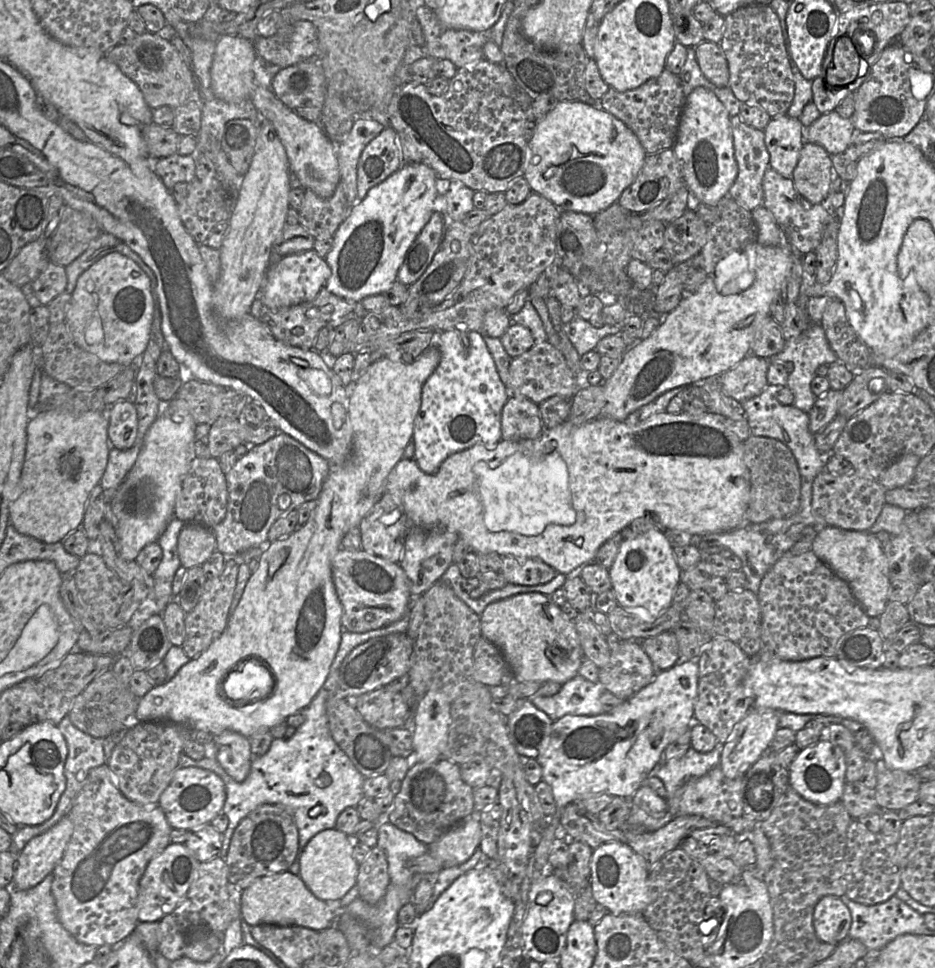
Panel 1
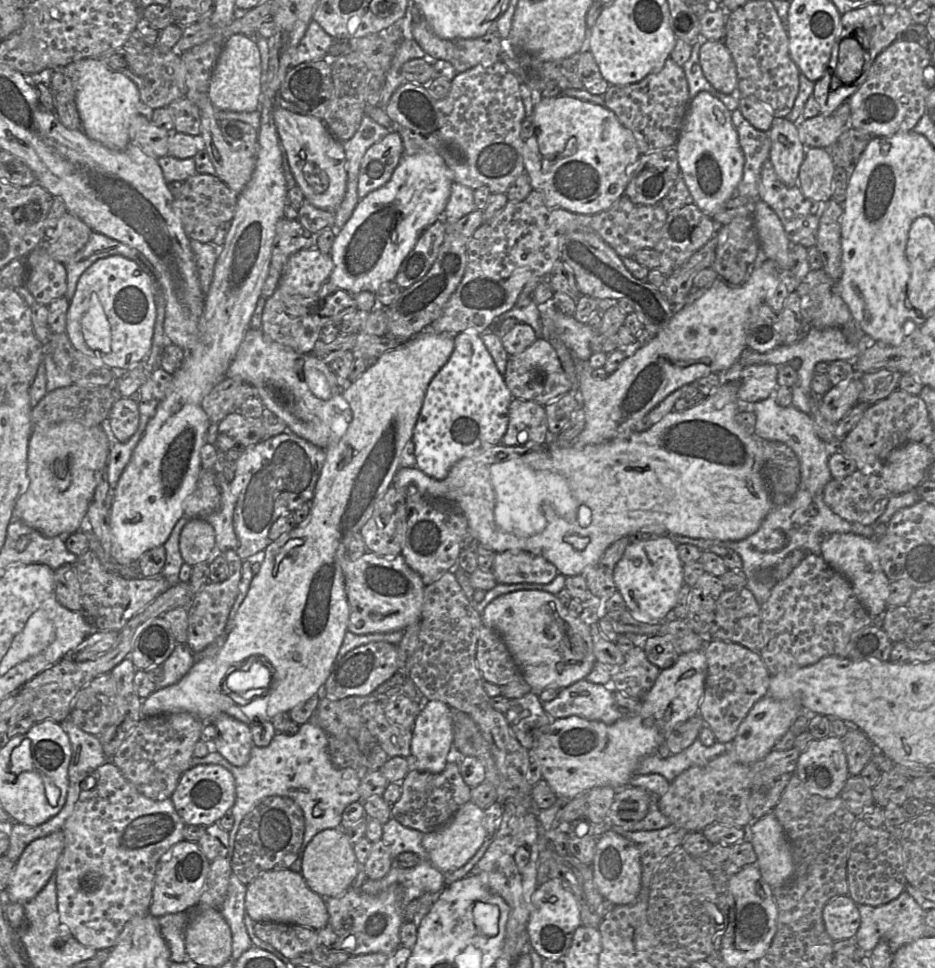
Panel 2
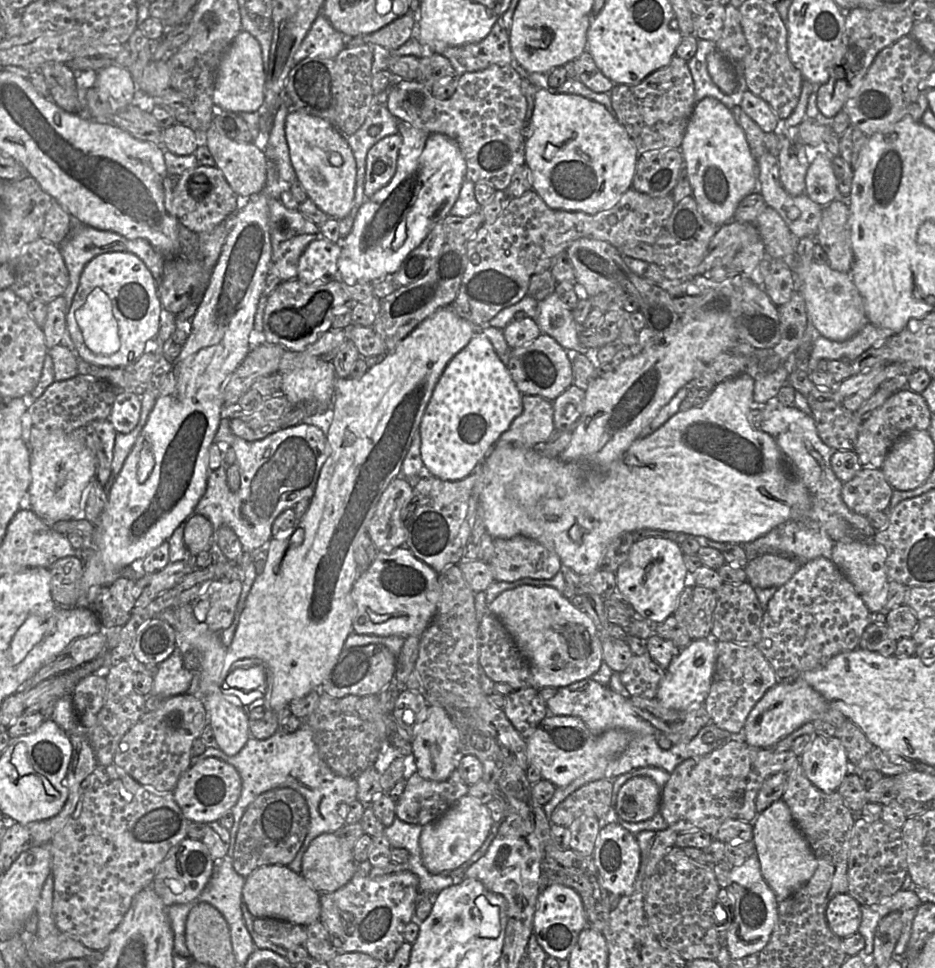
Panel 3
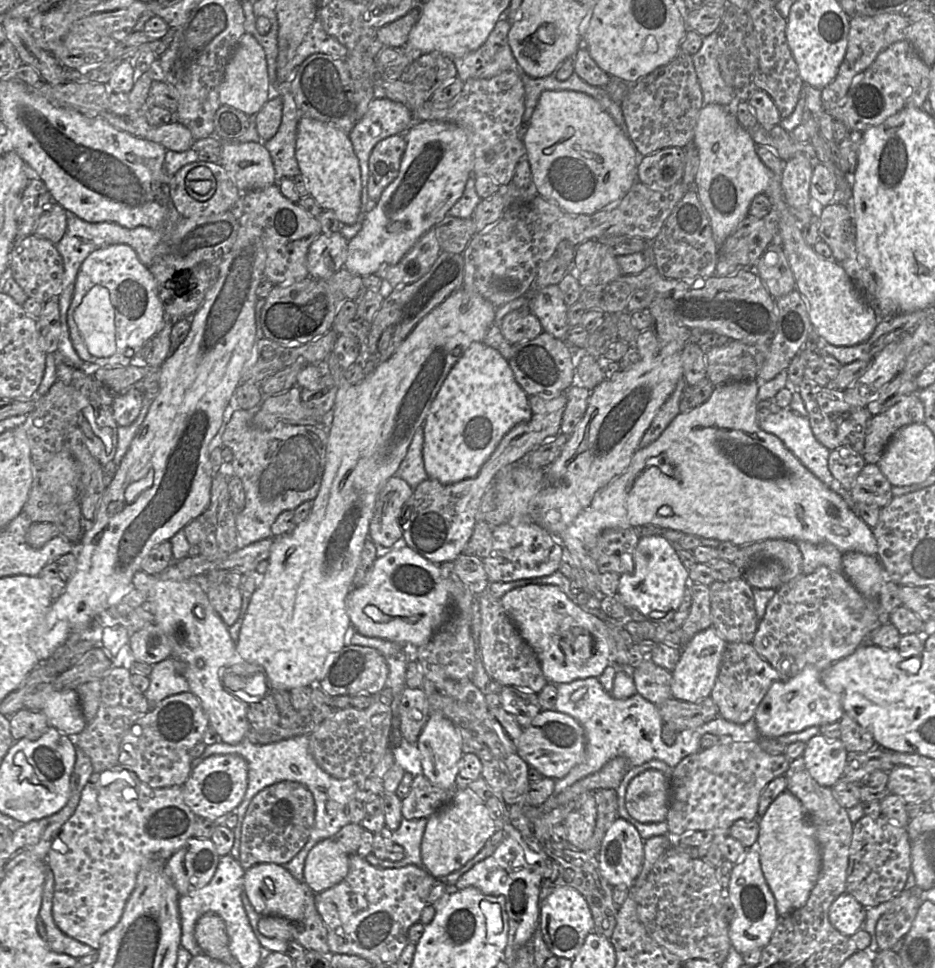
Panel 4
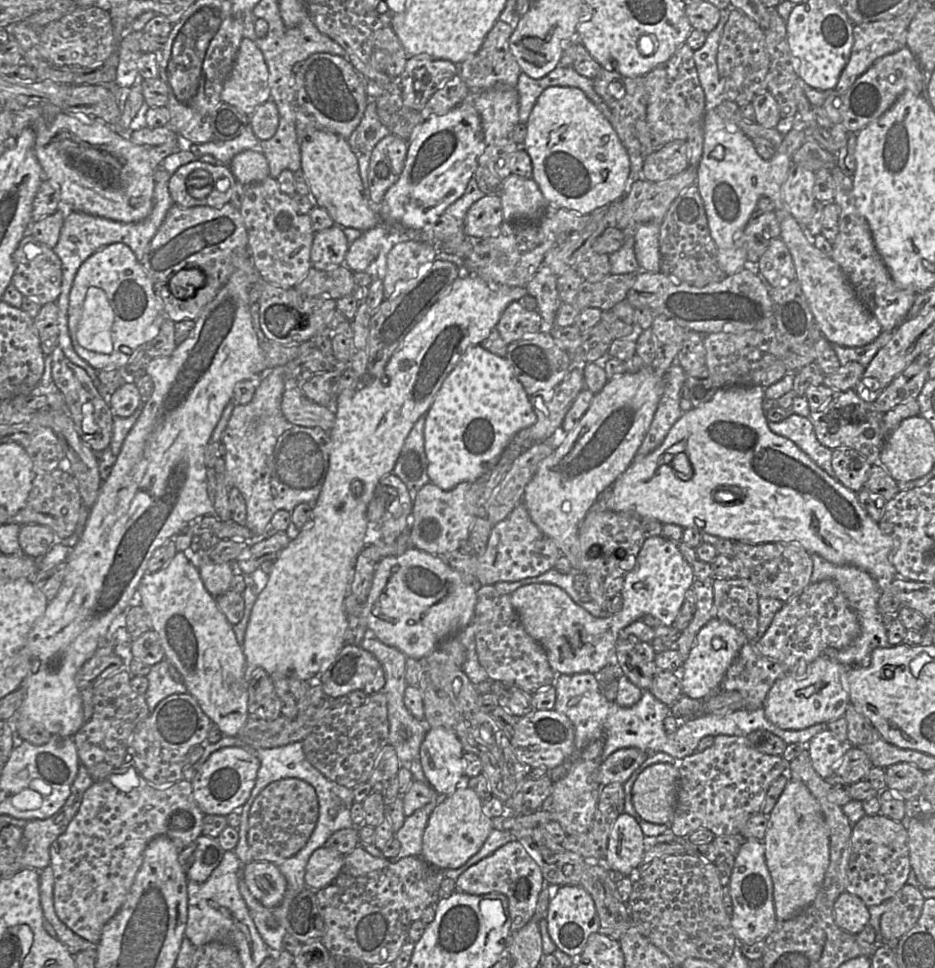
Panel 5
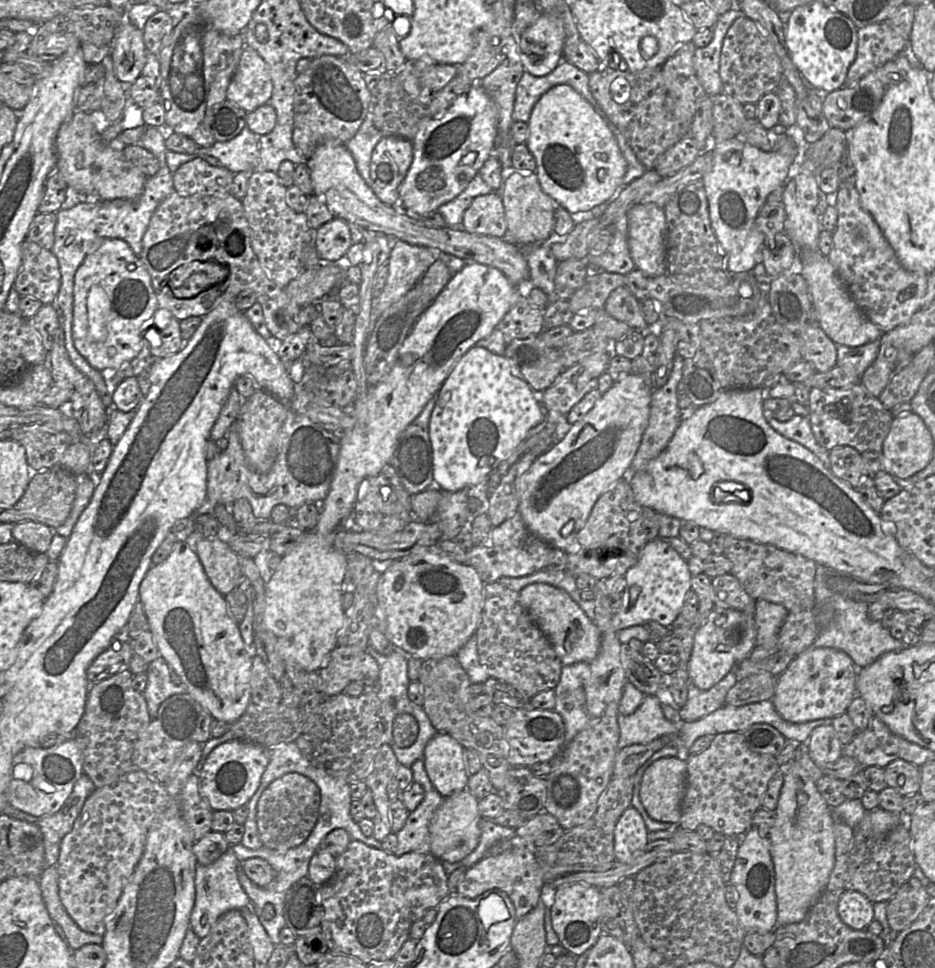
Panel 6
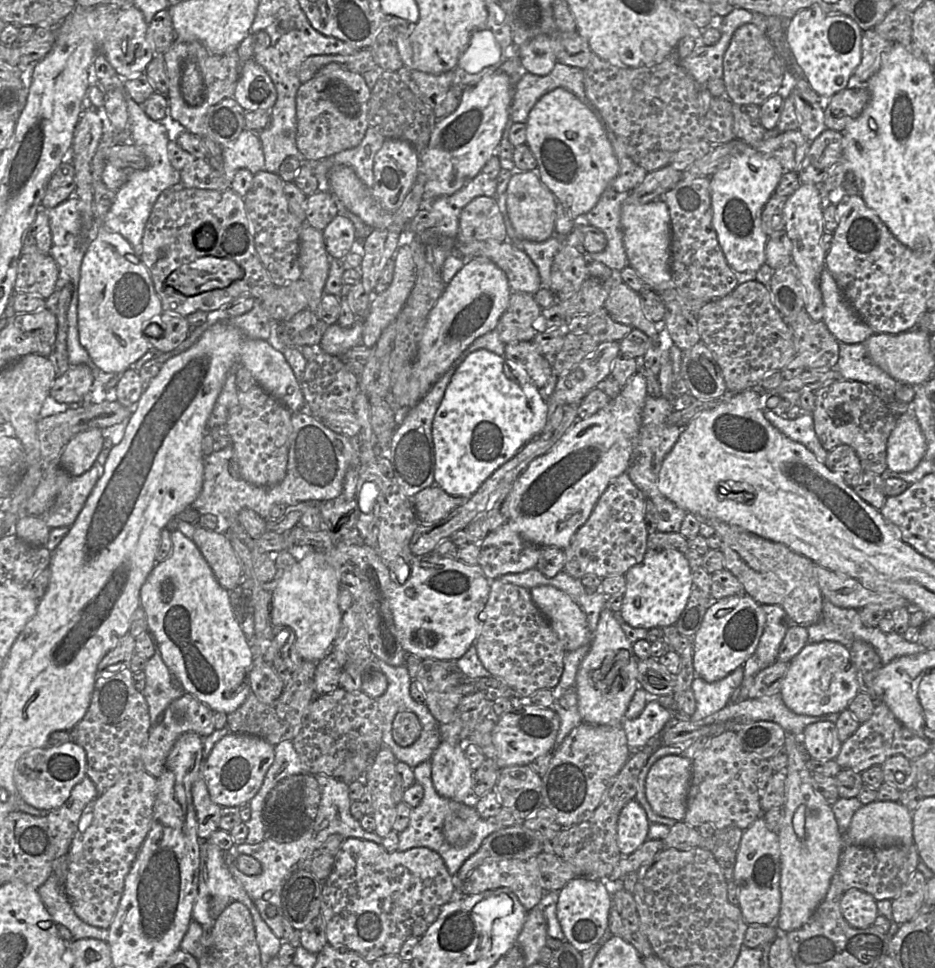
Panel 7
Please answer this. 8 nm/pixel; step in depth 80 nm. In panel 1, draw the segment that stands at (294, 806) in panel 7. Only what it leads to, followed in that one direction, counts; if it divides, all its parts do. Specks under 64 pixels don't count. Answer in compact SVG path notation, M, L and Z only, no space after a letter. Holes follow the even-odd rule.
M262 804L237 826L225 857L228 880L240 890L260 877L288 871L298 854L299 836L294 818L282 804Z

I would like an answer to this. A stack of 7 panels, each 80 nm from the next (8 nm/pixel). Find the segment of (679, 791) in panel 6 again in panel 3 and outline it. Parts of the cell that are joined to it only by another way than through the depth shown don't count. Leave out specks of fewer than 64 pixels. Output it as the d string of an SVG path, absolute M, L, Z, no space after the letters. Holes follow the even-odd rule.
M647 776L629 779L619 790L615 812L621 821L638 823L660 812L661 788Z

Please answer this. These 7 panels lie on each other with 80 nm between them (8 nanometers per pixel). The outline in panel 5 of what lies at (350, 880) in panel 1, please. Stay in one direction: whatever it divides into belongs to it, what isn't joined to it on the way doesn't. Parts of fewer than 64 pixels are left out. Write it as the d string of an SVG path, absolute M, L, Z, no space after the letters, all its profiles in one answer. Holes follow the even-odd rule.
M332 848L316 849L306 865L305 886L318 891L329 885L338 876L343 862L344 856Z

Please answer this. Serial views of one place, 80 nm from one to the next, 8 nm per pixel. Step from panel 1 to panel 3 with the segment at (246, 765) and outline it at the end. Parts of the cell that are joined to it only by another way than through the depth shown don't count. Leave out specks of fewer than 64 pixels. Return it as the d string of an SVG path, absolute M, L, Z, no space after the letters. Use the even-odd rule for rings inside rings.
M185 604L175 609L177 618L174 626L176 647L182 654L187 651L196 651L200 659L199 669L193 672L194 676L187 693L196 694L202 700L217 747L226 755L235 756L251 736L246 709L227 700L225 691L221 688L221 672L228 647L221 641L221 632L211 631L205 621L199 622L195 618L191 604Z

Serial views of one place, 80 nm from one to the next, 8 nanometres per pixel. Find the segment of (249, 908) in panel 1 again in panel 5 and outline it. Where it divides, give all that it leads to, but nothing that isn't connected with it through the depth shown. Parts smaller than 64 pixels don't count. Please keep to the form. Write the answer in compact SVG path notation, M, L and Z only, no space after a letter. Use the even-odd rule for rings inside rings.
M251 861L244 866L244 881L250 893L264 906L278 906L287 888L277 865L269 861Z

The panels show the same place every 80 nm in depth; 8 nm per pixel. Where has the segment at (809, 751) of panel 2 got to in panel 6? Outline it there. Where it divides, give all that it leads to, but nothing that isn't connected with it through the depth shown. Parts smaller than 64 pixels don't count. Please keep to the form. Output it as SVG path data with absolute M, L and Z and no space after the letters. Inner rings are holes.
M832 725L816 727L803 743L809 747L810 756L819 768L837 761L843 755L844 746Z

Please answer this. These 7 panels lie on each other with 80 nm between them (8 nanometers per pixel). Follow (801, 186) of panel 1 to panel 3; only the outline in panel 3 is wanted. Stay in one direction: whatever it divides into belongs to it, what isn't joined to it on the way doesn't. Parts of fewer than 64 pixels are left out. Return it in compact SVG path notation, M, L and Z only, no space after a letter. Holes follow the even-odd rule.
M818 153L806 173L805 193L821 206L826 206L838 197L837 181L830 159Z

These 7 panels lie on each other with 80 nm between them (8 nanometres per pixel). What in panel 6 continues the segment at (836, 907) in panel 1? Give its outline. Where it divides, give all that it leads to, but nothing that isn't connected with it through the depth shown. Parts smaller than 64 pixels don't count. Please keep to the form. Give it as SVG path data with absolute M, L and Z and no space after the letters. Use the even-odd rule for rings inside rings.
M845 891L839 899L840 919L854 930L866 930L874 920L874 903L858 891Z

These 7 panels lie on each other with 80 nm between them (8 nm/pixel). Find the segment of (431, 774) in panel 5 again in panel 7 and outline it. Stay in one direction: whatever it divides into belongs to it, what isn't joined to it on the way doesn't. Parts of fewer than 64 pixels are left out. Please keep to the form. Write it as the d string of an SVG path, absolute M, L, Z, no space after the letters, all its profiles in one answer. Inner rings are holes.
M441 741L430 759L435 790L456 802L474 800L473 772L462 744Z

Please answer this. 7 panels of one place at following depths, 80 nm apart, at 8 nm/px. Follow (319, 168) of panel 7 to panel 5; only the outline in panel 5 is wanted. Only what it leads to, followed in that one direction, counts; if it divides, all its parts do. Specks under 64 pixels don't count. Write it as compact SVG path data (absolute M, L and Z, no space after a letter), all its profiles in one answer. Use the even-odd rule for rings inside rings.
M369 99L363 117L347 139L349 146L358 160L359 174L366 197L369 199L368 170L372 151L377 143L390 134L377 114L375 99Z

